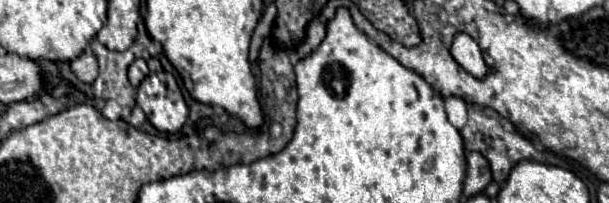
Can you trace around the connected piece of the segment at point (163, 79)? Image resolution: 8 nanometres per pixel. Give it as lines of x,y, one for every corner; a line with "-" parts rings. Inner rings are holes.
169,72
148,75
138,87
136,103
144,109
148,121
164,133
180,131
188,119
188,105

